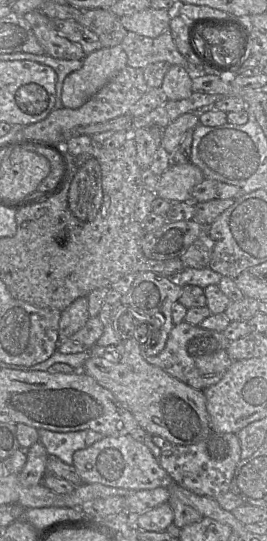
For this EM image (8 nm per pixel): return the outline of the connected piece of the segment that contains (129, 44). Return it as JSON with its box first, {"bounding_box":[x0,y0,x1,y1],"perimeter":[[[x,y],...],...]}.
{"bounding_box":[120,29,188,69],"perimeter":[[[170,29],[156,38],[128,31],[120,44],[127,55],[127,65],[144,69],[155,62],[188,67],[187,59],[179,52]]]}

